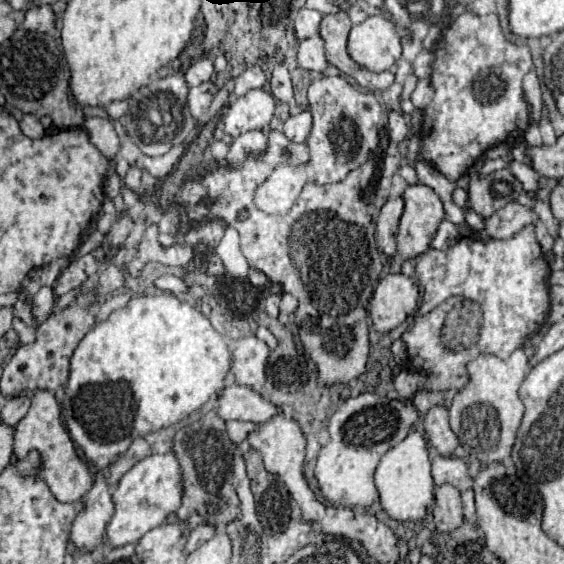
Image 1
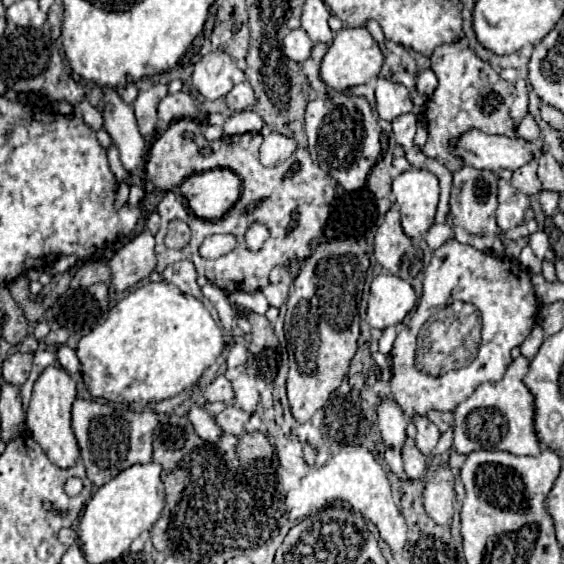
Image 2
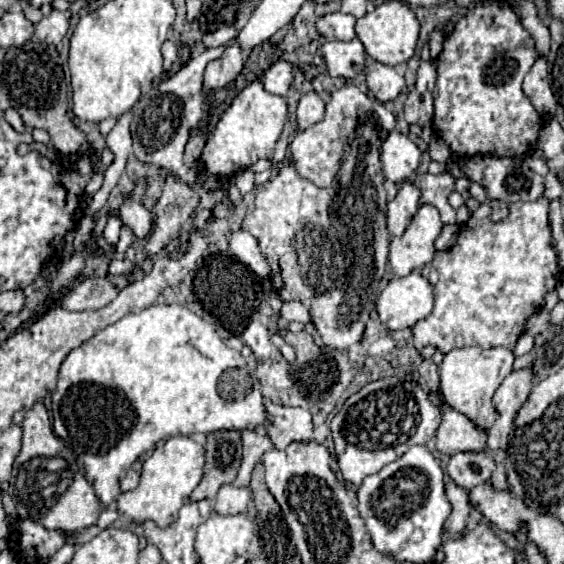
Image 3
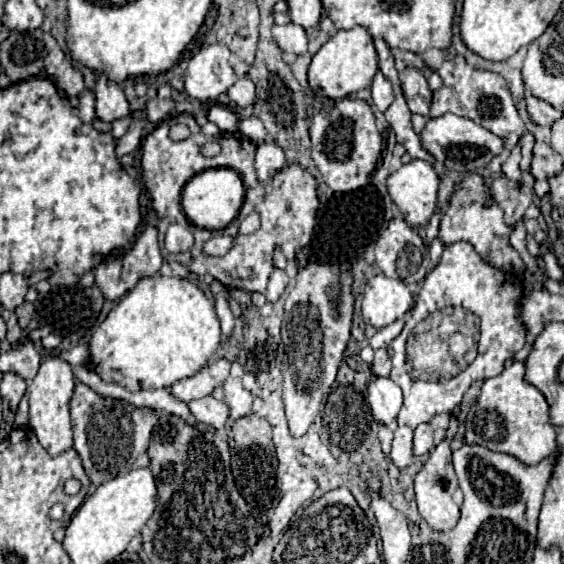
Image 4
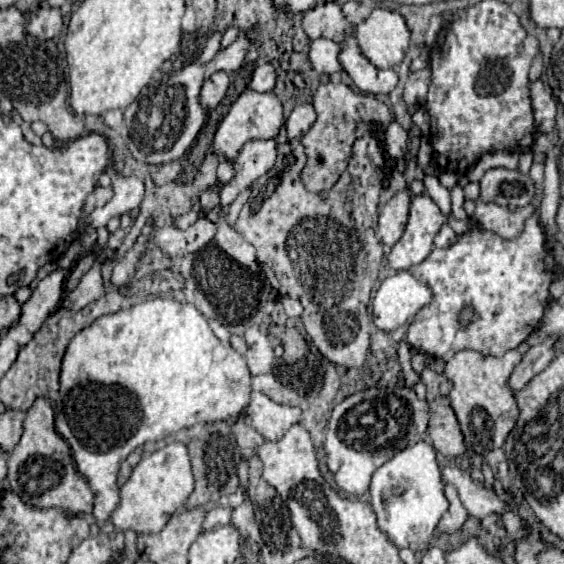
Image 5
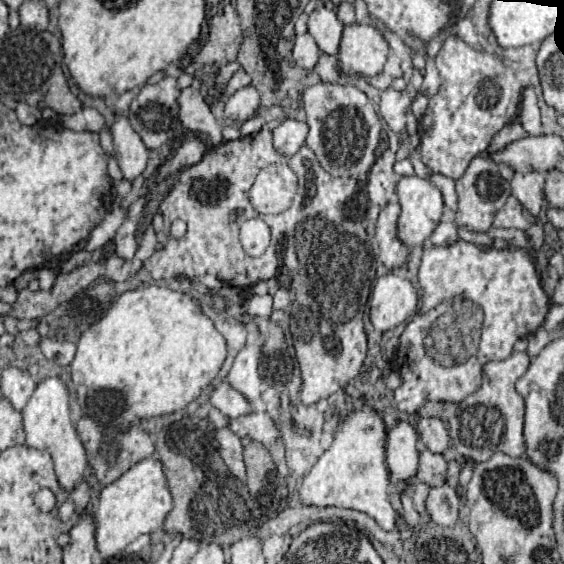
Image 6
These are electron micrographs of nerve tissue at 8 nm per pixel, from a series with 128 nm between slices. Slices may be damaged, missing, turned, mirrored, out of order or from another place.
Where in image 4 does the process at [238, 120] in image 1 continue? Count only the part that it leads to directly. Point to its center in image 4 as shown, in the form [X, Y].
[243, 93]

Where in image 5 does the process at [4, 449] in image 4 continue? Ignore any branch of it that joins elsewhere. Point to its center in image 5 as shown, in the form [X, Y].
[33, 544]

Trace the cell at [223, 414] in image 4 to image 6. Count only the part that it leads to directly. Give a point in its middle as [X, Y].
[259, 426]

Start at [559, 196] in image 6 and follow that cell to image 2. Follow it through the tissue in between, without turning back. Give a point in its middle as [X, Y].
[550, 173]

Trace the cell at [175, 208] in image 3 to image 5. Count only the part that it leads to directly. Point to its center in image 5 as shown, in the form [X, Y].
[123, 273]

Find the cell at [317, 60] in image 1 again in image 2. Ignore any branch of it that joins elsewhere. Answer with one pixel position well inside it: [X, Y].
[297, 46]

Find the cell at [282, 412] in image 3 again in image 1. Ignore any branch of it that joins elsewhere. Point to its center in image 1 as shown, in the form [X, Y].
[236, 403]

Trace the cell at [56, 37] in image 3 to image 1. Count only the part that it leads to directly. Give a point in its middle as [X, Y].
[40, 19]

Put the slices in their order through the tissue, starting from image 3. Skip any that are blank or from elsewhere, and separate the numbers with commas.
3, 5, 1, 6, 2, 4

